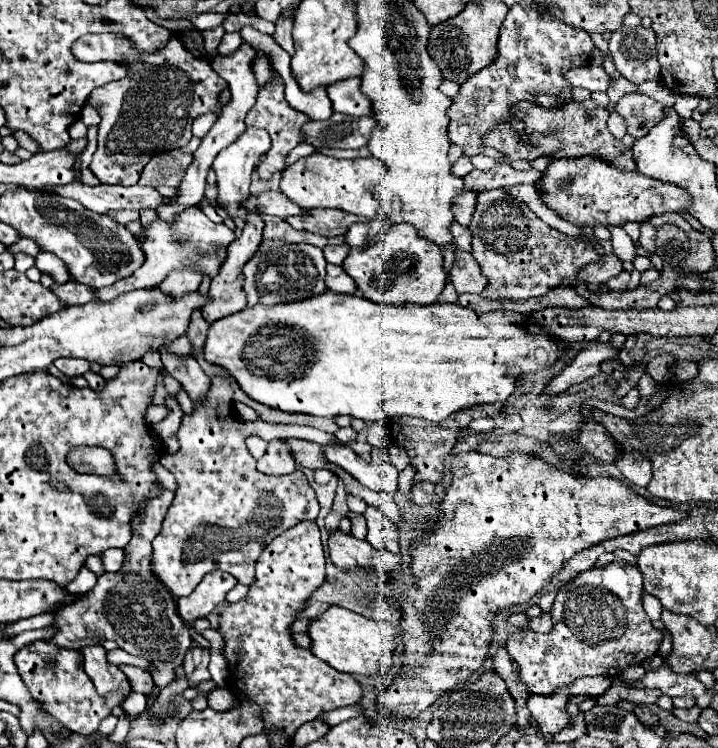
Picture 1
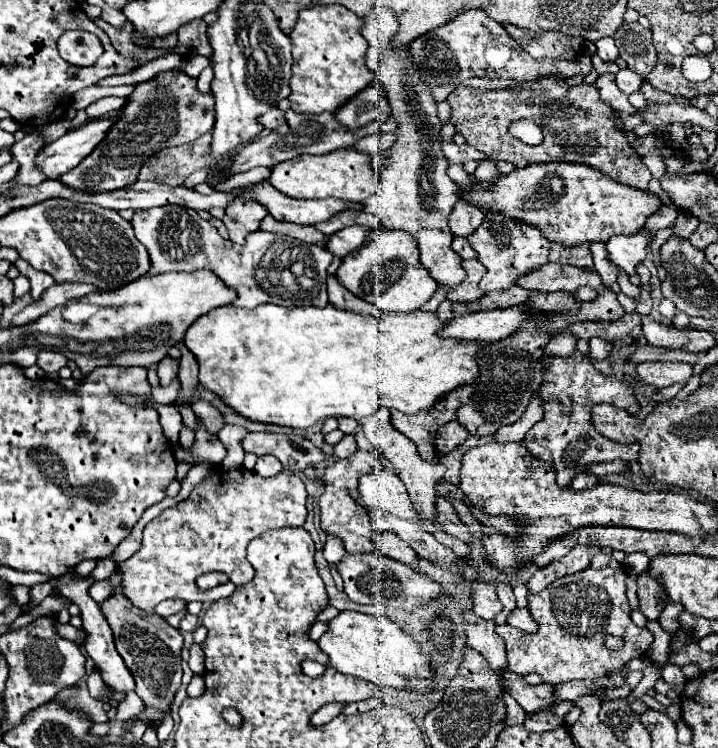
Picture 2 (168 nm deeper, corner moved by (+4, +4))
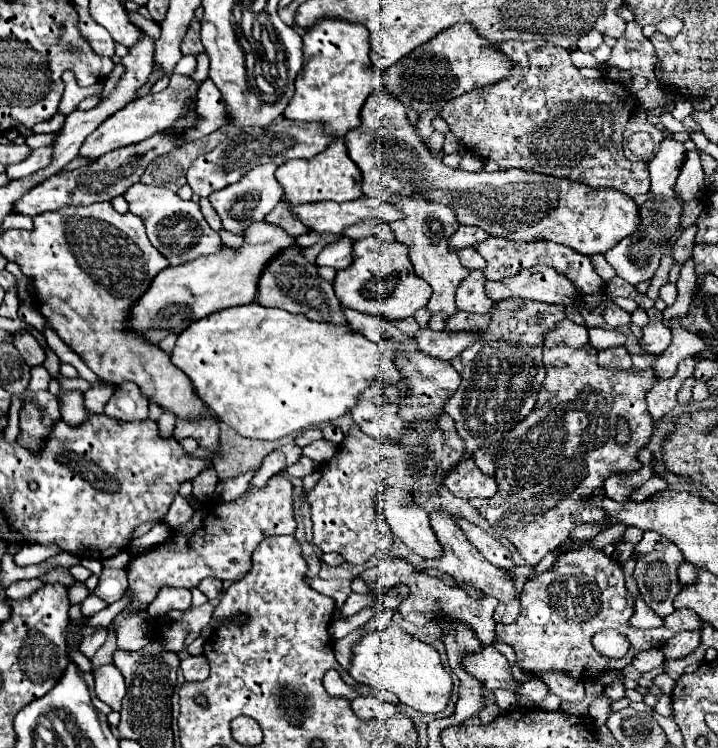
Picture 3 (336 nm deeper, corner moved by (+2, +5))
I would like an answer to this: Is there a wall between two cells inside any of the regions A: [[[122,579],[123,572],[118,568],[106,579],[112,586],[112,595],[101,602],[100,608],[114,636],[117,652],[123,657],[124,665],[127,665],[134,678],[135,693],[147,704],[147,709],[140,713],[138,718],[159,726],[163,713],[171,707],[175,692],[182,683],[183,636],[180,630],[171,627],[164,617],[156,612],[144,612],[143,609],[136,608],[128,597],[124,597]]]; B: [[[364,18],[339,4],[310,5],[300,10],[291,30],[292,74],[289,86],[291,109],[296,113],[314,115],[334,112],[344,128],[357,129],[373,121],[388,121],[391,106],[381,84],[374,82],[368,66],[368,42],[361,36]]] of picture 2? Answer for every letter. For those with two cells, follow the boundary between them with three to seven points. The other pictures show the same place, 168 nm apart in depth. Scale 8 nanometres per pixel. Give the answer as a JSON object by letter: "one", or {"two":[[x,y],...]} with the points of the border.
{"A":"one","B":{"two":[[373,82],[359,90],[333,111]]}}

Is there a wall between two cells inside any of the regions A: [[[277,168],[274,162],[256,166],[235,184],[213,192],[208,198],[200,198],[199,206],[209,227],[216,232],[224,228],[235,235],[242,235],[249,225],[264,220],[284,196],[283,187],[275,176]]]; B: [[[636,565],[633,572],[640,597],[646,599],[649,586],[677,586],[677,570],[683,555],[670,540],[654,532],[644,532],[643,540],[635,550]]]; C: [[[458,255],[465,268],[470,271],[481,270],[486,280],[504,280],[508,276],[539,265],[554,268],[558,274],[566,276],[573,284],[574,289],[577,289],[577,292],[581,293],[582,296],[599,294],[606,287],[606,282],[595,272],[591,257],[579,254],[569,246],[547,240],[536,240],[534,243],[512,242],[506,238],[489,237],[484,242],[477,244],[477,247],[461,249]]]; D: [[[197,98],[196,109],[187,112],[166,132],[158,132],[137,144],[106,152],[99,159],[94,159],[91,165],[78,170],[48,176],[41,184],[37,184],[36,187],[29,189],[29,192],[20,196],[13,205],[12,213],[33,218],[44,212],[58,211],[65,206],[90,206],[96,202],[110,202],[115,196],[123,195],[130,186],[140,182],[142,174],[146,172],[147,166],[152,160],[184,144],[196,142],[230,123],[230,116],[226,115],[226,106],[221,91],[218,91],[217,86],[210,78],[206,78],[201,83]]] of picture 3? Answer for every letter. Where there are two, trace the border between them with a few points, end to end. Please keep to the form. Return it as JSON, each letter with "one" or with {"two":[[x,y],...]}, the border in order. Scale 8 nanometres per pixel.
{"A":{"two":[[208,198],[219,216],[223,227]]},"B":{"two":[[662,537],[649,551],[635,554]]},"C":{"two":[[475,247],[474,249],[485,260],[485,266],[482,270]]},"D":{"two":[[195,110],[193,122],[177,133],[176,144],[178,146]]}}

